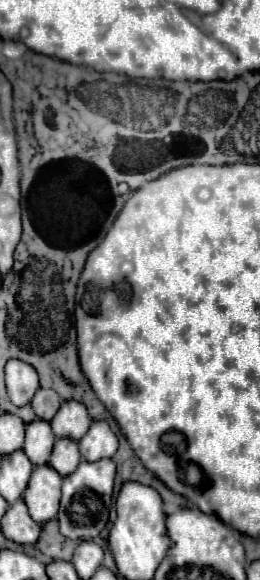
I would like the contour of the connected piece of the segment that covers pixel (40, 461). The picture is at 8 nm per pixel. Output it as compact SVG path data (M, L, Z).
M36 419L26 425L26 441L24 441L22 451L28 455L28 459L34 465L46 465L50 459L54 441L56 441L56 435L50 423Z

